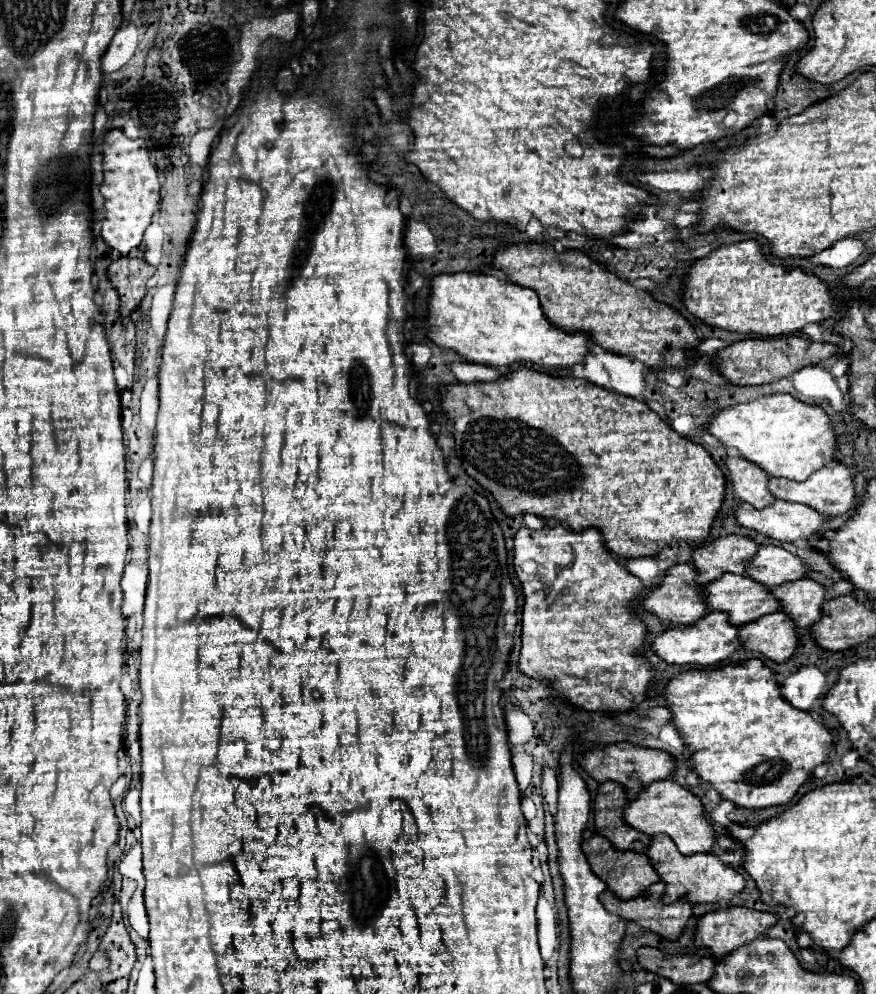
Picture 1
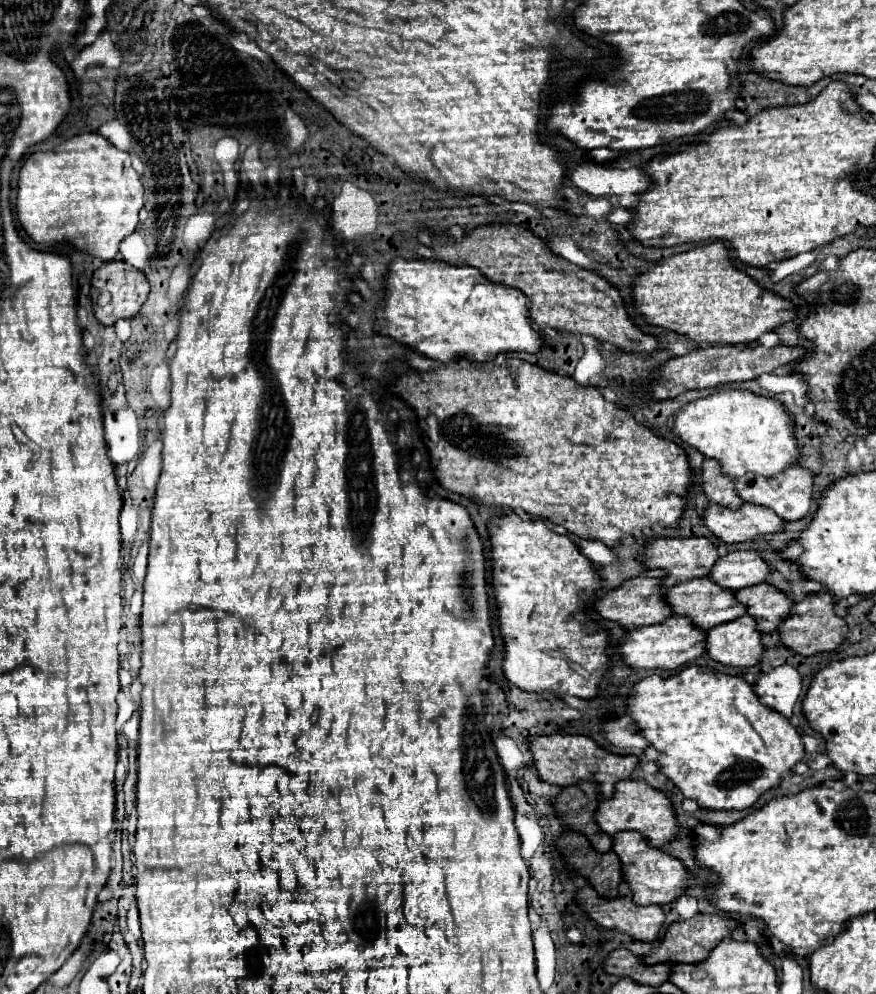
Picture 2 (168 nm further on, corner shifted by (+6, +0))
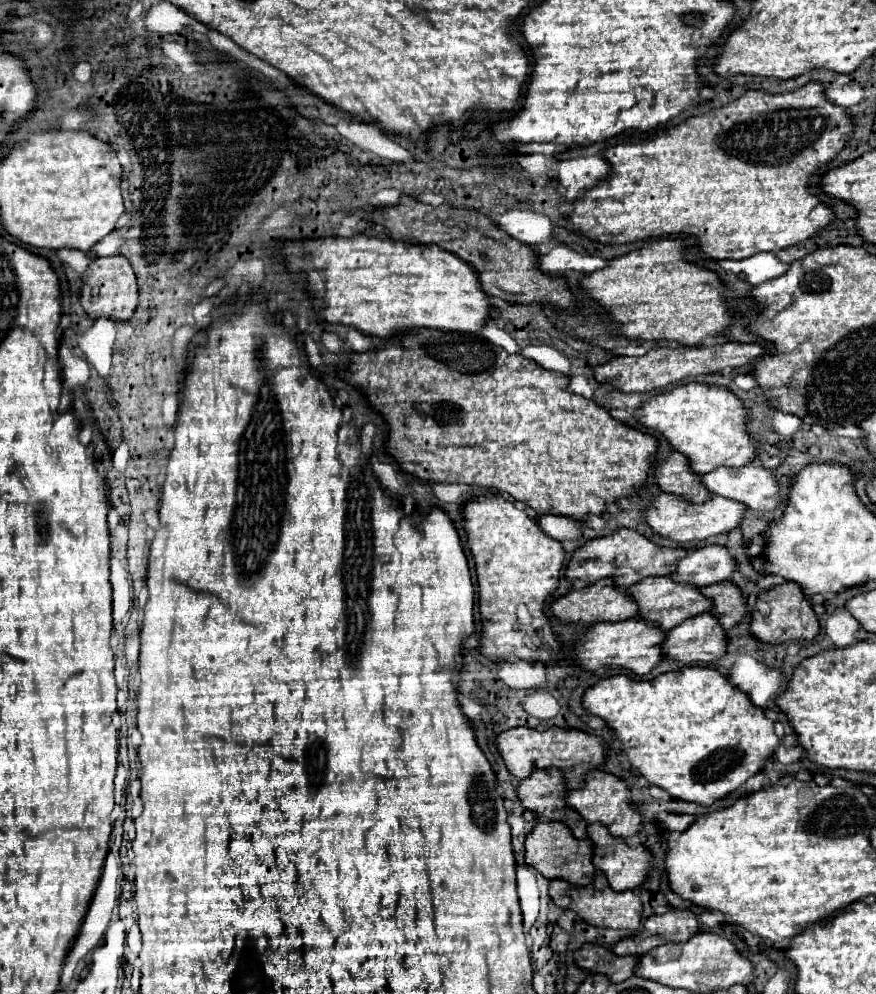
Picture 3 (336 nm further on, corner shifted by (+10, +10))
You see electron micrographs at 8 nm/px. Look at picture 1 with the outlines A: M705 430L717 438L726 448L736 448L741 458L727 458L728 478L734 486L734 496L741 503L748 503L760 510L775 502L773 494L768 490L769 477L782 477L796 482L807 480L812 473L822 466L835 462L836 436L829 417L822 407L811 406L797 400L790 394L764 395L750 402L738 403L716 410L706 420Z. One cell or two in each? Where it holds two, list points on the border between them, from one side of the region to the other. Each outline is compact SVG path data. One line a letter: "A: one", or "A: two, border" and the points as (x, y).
A: two, border (741, 458), (757, 465), (768, 477)

